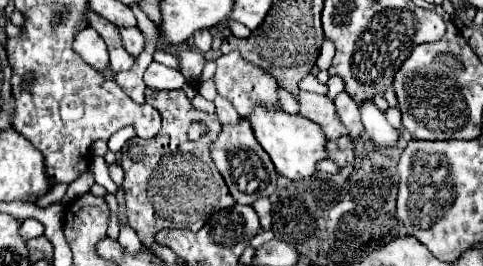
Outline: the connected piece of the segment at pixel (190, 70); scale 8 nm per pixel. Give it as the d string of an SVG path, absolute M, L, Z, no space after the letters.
M186 49L182 53L176 55L182 63L182 75L188 79L188 81L194 81L196 77L200 77L202 73L202 67L206 65L206 57L202 53L196 53L192 49Z

